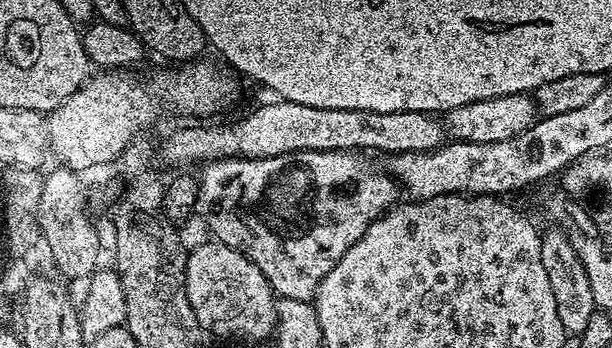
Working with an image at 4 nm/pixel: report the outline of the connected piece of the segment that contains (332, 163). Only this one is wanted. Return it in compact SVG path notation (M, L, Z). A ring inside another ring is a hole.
M299 150L269 158L219 158L216 162L207 163L201 169L204 171L198 174L200 191L198 192L196 208L199 217L204 217L205 224L212 229L211 237L215 241L224 242L230 248L240 252L242 256L253 261L262 270L262 275L266 276L266 280L269 281L276 296L307 302L315 299L316 289L320 287L320 281L330 272L330 268L334 268L334 264L338 264L338 260L342 260L342 256L346 256L346 252L350 252L350 248L354 248L354 244L358 244L358 240L362 240L366 228L370 228L370 224L374 224L383 214L387 214L393 206L397 205L398 183L396 179L388 173L383 165L375 166L368 158L371 157L367 153L354 150L331 150L330 152ZM260 186L272 186L272 191L268 194L268 203L265 206L260 206Z

